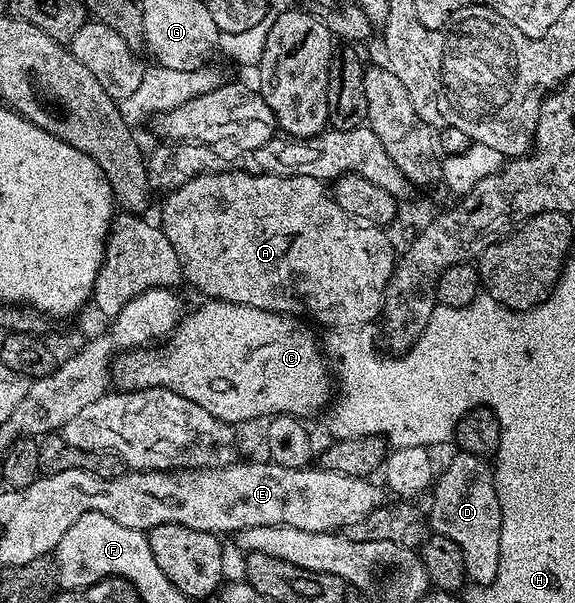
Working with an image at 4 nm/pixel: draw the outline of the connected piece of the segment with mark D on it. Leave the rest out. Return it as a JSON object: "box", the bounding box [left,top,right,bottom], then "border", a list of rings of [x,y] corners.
{"box":[427,453,501,587],"border":[[[457,453],[442,471],[440,468],[431,488],[432,495],[433,504],[429,511],[427,509],[428,526],[436,534],[459,545],[470,584],[478,587],[491,585],[499,569],[501,510],[490,464],[477,455]]]}

